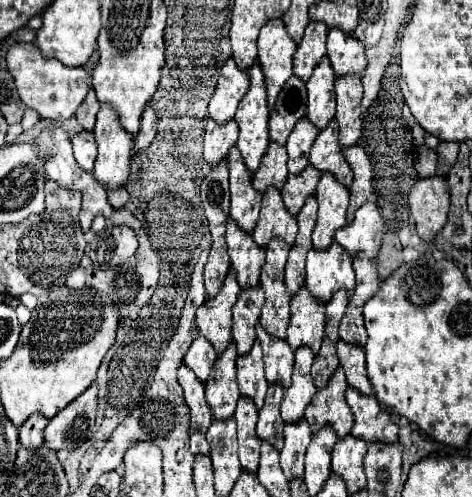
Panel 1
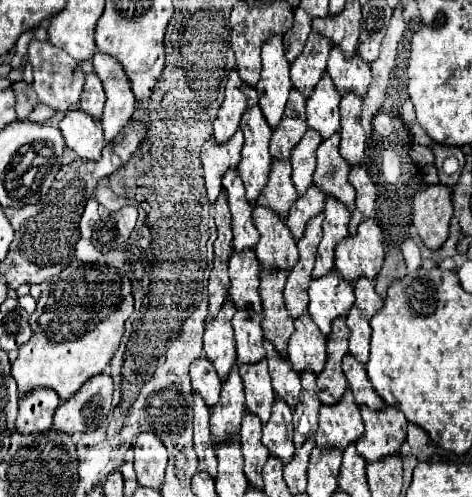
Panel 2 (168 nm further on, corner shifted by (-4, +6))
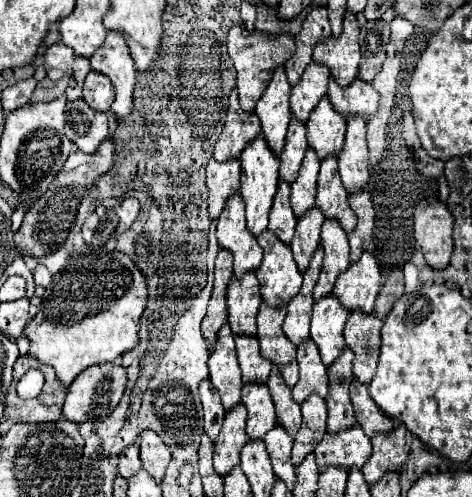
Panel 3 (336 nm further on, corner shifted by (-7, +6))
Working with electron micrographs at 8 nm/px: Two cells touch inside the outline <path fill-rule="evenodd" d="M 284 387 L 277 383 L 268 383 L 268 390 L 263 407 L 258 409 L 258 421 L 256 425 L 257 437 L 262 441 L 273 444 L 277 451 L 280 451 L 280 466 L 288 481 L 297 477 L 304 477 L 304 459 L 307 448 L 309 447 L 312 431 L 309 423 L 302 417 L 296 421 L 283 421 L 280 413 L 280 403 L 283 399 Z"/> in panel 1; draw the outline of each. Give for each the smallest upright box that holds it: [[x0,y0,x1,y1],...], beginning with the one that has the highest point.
[[256,383,284,451],[280,417,312,481]]

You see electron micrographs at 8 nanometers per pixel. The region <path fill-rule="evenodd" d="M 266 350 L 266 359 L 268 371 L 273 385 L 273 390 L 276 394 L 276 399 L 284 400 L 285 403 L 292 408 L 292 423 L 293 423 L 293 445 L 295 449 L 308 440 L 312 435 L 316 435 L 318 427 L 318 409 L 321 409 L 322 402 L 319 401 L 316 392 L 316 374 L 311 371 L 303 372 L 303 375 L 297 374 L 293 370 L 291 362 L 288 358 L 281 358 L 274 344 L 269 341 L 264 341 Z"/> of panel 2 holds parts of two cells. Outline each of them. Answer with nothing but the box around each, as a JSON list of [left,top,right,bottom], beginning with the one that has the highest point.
[[264,341,301,409],[292,371,322,449]]

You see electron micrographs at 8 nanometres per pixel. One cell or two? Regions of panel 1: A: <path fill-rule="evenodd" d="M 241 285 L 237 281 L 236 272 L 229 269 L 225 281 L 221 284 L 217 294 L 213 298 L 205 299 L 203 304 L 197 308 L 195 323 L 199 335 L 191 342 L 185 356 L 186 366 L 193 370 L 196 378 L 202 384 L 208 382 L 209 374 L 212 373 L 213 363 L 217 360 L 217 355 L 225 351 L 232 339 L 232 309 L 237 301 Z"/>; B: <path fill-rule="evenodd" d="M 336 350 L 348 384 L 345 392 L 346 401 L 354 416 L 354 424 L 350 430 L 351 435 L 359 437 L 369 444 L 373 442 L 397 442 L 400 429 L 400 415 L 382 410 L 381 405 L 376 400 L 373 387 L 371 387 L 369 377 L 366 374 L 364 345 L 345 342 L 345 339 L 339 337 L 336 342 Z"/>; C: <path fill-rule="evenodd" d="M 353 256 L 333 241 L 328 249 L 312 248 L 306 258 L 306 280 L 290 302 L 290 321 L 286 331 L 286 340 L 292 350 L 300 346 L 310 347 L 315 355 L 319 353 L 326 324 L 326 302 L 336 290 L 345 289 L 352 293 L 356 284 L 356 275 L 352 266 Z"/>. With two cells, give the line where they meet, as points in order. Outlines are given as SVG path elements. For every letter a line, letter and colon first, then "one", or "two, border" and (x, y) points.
A: two, border (199, 334), (209, 343), (218, 353)
B: two, border (347, 385), (351, 385), (364, 394), (373, 395)
C: two, border (305, 282), (309, 292), (324, 304)

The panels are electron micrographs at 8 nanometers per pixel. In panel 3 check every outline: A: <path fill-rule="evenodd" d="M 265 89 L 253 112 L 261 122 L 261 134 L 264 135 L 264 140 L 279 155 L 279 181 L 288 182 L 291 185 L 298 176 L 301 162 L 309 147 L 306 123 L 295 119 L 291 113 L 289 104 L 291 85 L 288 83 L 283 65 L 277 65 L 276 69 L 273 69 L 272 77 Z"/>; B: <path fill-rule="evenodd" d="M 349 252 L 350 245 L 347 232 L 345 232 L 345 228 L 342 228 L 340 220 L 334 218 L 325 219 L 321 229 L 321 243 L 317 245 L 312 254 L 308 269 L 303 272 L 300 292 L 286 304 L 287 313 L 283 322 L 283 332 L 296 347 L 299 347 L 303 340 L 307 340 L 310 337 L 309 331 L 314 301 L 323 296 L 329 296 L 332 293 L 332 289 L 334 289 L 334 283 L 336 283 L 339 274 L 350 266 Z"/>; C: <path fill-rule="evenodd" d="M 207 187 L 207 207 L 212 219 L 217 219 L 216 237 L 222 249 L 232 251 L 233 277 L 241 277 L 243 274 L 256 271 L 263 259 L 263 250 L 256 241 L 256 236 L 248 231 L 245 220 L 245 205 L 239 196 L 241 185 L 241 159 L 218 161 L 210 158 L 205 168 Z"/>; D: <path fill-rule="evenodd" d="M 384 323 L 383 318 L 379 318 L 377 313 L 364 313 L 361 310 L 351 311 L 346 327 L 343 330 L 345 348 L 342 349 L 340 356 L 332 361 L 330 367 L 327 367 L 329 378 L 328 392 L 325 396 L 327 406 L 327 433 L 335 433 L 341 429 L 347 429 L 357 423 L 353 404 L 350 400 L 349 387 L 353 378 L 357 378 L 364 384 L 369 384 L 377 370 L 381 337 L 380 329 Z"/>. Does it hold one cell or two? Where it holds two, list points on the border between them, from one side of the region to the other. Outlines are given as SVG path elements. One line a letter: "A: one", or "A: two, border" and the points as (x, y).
A: two, border (292, 114), (285, 134), (279, 154)
B: two, border (321, 242), (324, 254), (320, 271), (312, 290), (315, 299)
C: two, border (238, 193), (235, 192), (225, 201), (218, 219)
D: two, border (345, 347), (349, 347), (353, 351), (354, 356), (351, 362), (353, 377)

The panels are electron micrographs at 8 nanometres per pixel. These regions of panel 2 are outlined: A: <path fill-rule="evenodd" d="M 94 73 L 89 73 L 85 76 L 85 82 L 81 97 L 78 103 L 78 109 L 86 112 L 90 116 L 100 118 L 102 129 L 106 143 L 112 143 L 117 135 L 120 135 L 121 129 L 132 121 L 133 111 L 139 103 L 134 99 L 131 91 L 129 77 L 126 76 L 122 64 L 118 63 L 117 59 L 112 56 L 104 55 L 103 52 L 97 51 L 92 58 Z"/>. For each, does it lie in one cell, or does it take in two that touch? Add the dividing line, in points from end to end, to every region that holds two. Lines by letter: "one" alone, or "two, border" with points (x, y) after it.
A: two, border (95, 73), (103, 86), (105, 94), (101, 118)

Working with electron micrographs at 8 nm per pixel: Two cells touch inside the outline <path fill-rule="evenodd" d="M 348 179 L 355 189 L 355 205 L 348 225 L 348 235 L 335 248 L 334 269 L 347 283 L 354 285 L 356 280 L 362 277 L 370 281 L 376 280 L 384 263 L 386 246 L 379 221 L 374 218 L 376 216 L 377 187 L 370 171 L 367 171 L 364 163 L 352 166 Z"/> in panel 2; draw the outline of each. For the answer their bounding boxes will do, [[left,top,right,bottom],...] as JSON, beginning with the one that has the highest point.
[[348,163,377,235],[334,218,385,285]]

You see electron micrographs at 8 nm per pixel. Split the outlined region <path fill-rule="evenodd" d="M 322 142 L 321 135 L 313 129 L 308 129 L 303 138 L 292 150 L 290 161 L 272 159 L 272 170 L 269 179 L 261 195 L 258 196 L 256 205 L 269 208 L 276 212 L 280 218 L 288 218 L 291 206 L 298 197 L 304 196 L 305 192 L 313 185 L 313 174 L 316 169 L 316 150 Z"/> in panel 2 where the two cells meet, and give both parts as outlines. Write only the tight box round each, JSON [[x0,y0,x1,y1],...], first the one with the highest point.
[[290,129,321,197],[256,159,298,218]]

